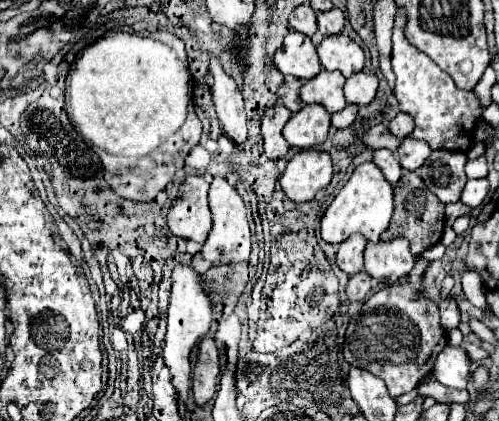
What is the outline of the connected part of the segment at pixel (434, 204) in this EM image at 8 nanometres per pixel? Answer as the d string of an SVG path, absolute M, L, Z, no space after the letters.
M405 171L401 181L395 185L395 213L391 219L391 227L381 235L383 241L391 241L395 237L405 237L411 243L411 253L421 255L429 247L437 245L443 237L445 229L445 205L425 189L421 177L413 171Z

